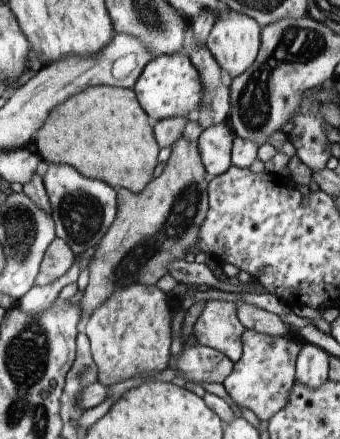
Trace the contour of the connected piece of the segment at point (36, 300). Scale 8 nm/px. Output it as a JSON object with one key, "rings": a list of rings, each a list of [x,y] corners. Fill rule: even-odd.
{"rings":[[[76,256],[73,266],[69,270],[60,276],[57,280],[52,283],[43,286],[34,285],[29,289],[27,294],[24,294],[19,300],[17,307],[23,309],[25,312],[39,314],[46,308],[53,305],[58,299],[58,294],[67,284],[77,282],[81,268],[79,267],[79,256]]]}

